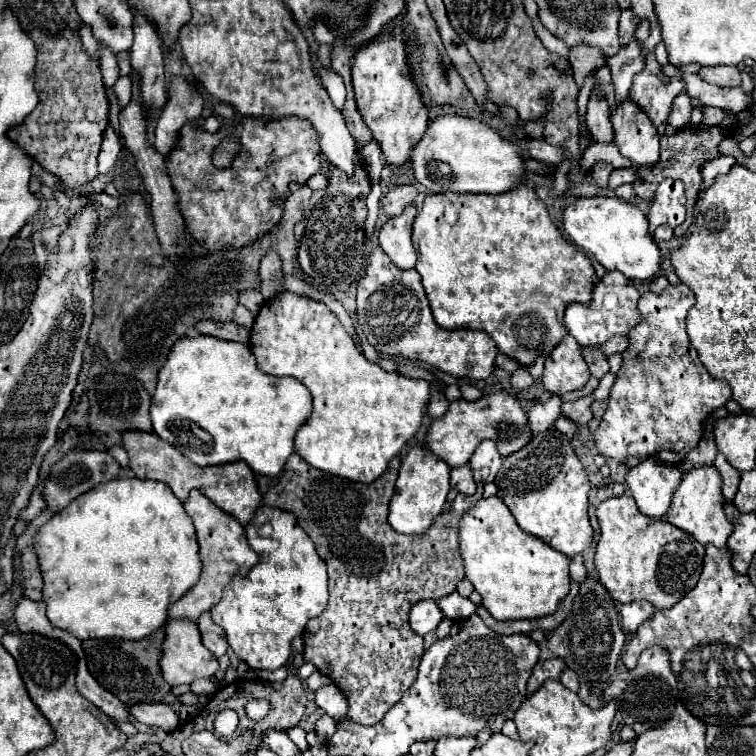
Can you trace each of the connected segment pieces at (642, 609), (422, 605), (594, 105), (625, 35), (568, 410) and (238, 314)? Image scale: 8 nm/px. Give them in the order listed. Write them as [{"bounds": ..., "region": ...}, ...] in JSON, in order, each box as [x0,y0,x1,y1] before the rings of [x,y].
[{"bounds":[620,601,654,633],"region":[[[634,601],[634,603],[626,603],[620,609],[622,615],[622,627],[626,633],[636,633],[638,625],[642,625],[644,621],[654,617],[654,605],[648,605],[648,601]]]},{"bounds":[410,599,444,635],"region":[[[424,599],[424,601],[418,601],[410,611],[410,627],[414,633],[426,635],[426,633],[436,631],[442,617],[444,613],[440,611],[438,603],[432,599]]]},{"bounds":[586,87,614,143],"region":[[[596,87],[588,99],[586,107],[586,125],[594,137],[594,141],[610,143],[614,141],[614,131],[610,123],[610,107],[606,103],[604,93]]]},{"bounds":[619,8,640,47],"region":[[[630,8],[621,12],[619,34],[621,34],[620,45],[622,45],[622,47],[631,41],[639,24],[640,20],[632,13]]]},{"bounds":[562,397,594,421],"region":[[[580,397],[570,403],[562,403],[562,413],[570,417],[572,421],[590,421],[592,419],[592,409],[590,405],[594,403],[594,397]]]},{"bounds":[234,305,254,327],"region":[[[238,305],[238,309],[234,309],[234,321],[240,323],[240,325],[244,325],[244,327],[252,327],[252,323],[254,323],[254,315],[252,315],[246,307]]]}]

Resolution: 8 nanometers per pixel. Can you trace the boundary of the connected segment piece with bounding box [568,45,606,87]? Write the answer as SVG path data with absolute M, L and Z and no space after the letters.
M574 45L574 49L570 49L568 57L574 67L574 79L578 81L580 87L584 83L584 77L590 71L606 65L606 55L600 49L594 49L590 45Z

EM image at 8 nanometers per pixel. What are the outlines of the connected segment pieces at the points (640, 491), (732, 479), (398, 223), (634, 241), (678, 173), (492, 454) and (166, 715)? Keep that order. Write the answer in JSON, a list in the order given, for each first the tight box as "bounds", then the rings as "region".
[{"bounds":[626,457,682,519],"region":[[[654,457],[632,467],[626,475],[626,485],[636,499],[638,509],[646,517],[664,519],[672,495],[682,481],[682,473],[674,465],[666,465]]]},{"bounds":[714,453,740,501],"region":[[[718,453],[716,461],[714,461],[714,467],[718,469],[720,477],[722,477],[722,497],[726,501],[732,501],[734,499],[734,493],[738,491],[738,481],[740,481],[740,473],[726,461],[726,457],[722,457]]]},{"bounds":[380,205,418,269],"region":[[[408,205],[402,215],[388,219],[380,229],[380,247],[400,269],[414,269],[416,251],[412,247],[412,221],[418,213],[416,205]]]},{"bounds":[562,197,660,281],"region":[[[578,197],[564,207],[562,225],[572,241],[592,253],[606,271],[620,271],[636,281],[650,281],[660,273],[660,249],[648,235],[648,219],[632,203],[618,197]]]},{"bounds":[634,125,724,237],"region":[[[706,125],[688,127],[684,131],[678,131],[676,135],[662,137],[660,139],[660,161],[656,165],[652,165],[652,167],[640,167],[638,173],[636,173],[634,191],[636,191],[638,197],[642,197],[646,201],[654,201],[656,187],[666,177],[676,177],[676,179],[680,179],[686,185],[686,209],[688,209],[688,215],[686,215],[686,221],[680,227],[674,229],[676,237],[684,237],[686,231],[688,231],[688,227],[690,227],[690,223],[692,223],[692,211],[694,211],[694,203],[698,199],[698,189],[700,189],[700,183],[702,183],[700,169],[702,169],[702,165],[708,159],[714,159],[714,157],[720,155],[718,153],[718,143],[722,139],[724,139],[722,129],[718,129],[718,127],[706,127]]]},{"bounds":[470,441,502,483],"region":[[[482,441],[474,455],[470,457],[470,467],[474,473],[476,483],[490,483],[494,481],[498,469],[502,467],[502,457],[496,451],[494,441]]]},{"bounds":[130,703,178,733],"region":[[[140,703],[140,705],[134,705],[130,707],[130,715],[144,723],[144,725],[156,725],[160,727],[162,731],[170,733],[178,727],[178,715],[172,711],[170,705],[166,703]]]}]

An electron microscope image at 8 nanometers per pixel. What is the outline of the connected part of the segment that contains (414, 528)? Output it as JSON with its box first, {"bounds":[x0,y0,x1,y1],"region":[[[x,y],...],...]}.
{"bounds":[388,445,450,535],"region":[[[426,445],[408,447],[408,451],[402,459],[400,473],[398,473],[396,493],[390,503],[388,521],[390,521],[392,529],[398,533],[406,533],[406,535],[426,533],[426,529],[434,523],[436,515],[442,513],[446,495],[450,491],[448,479],[450,479],[450,467],[446,465],[446,461],[442,461],[440,457],[434,457],[434,453],[430,453],[430,449],[426,449]]]}

